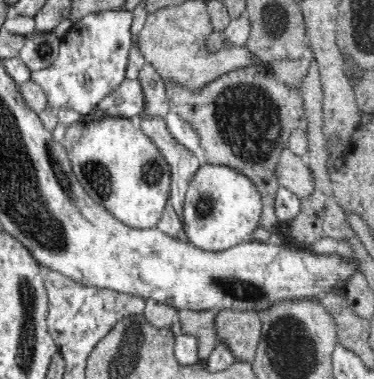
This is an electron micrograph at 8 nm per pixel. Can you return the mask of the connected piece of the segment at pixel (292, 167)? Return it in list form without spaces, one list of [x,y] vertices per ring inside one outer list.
[[[289,149],[282,151],[275,173],[279,185],[289,189],[300,199],[309,197],[315,189],[315,180],[305,159],[291,153]]]

